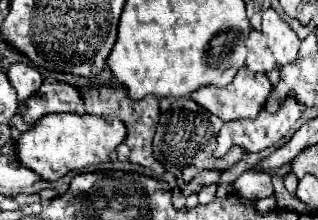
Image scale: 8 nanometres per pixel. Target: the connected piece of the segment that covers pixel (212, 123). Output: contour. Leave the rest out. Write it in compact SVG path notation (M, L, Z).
M180 98L172 100L170 108L160 116L160 122L156 126L156 136L154 136L154 156L158 162L172 172L176 178L190 182L198 172L210 168L210 170L226 170L232 164L236 164L242 158L242 150L230 150L222 158L214 158L214 148L216 148L216 136L222 128L222 120L214 116L212 112L204 110L190 98Z

